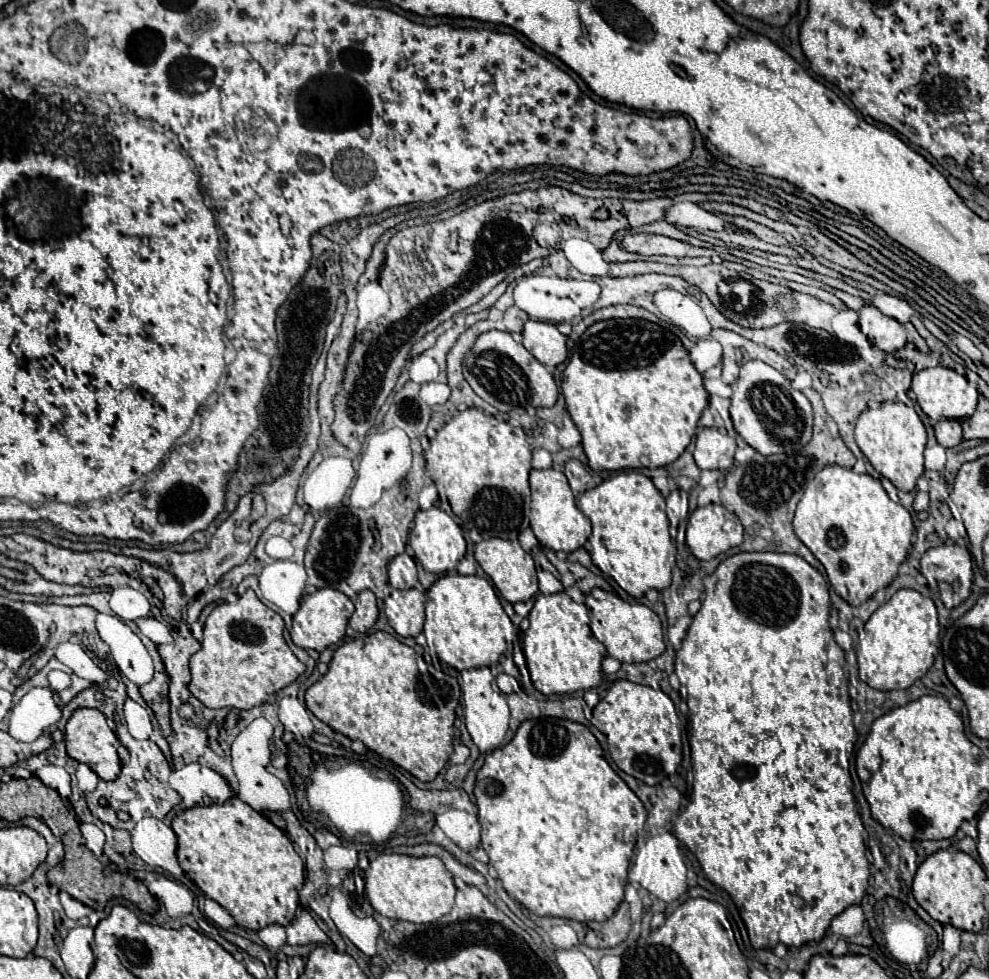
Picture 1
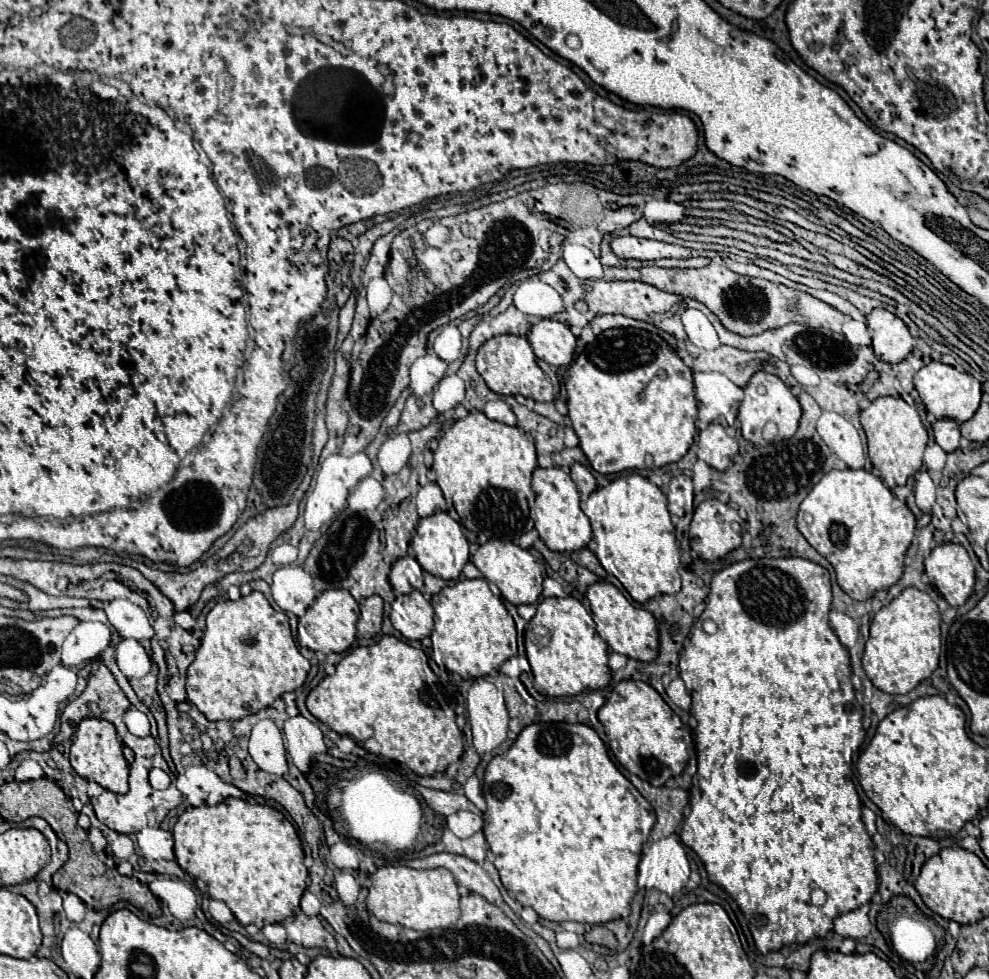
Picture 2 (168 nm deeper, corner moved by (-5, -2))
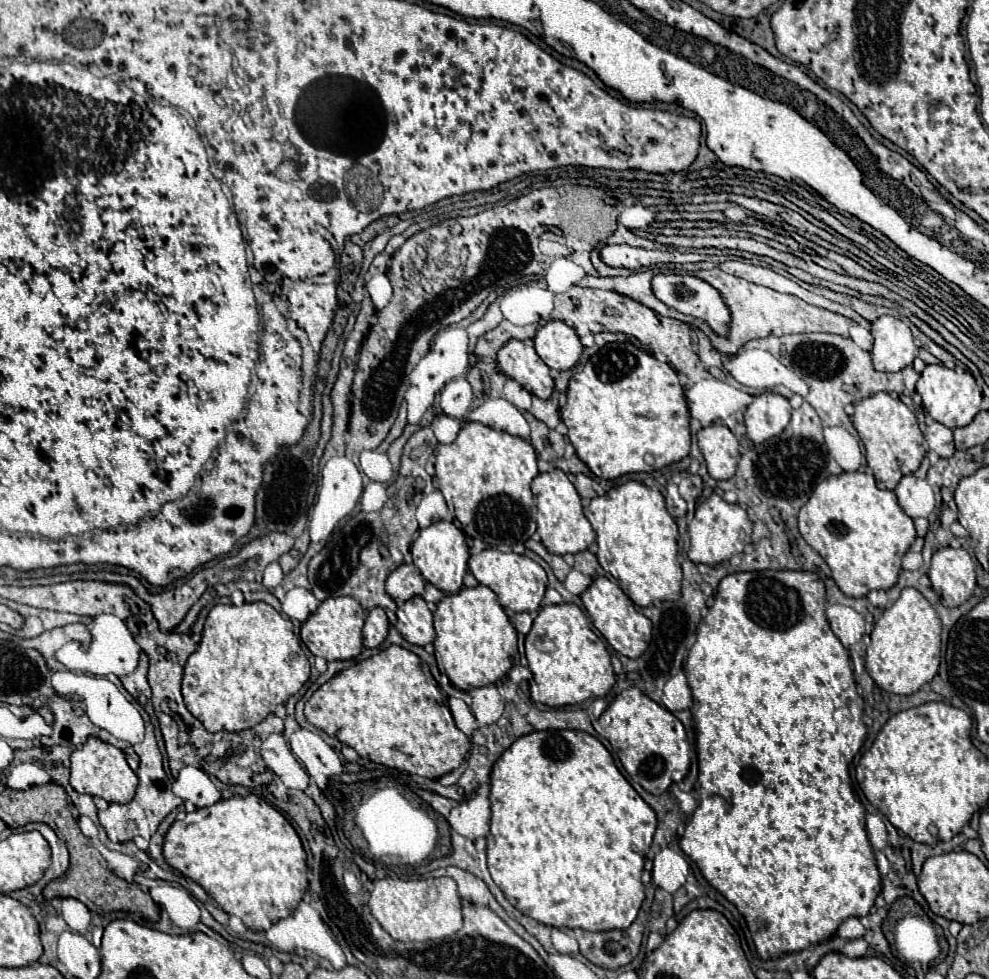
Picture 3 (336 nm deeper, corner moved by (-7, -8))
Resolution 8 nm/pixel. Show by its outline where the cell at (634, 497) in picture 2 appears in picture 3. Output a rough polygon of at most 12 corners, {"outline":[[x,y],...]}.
{"outline":[[626,482],[584,516],[602,568],[638,606],[678,600],[678,526]]}

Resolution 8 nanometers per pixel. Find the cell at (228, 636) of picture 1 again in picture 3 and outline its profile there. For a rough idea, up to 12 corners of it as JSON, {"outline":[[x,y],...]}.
{"outline":[[216,604],[182,696],[208,732],[242,732],[310,664],[270,604]]}

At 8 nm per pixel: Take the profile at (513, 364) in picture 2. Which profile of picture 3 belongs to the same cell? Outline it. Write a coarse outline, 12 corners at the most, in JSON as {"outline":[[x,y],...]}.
{"outline":[[522,340],[498,352],[498,368],[538,398],[554,390],[550,368]]}

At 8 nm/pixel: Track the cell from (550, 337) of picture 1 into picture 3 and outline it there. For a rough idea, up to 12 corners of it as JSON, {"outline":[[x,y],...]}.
{"outline":[[560,320],[536,332],[546,366],[570,370],[582,356],[578,334]]}

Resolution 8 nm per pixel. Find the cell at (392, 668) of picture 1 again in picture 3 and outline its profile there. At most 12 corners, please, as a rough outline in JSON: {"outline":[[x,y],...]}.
{"outline":[[388,646],[312,694],[312,726],[424,778],[472,746],[428,664]]}

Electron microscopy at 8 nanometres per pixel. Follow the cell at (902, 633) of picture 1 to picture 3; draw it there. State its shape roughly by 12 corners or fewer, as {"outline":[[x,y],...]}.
{"outline":[[916,588],[882,612],[866,670],[914,694],[940,664],[942,624]]}

